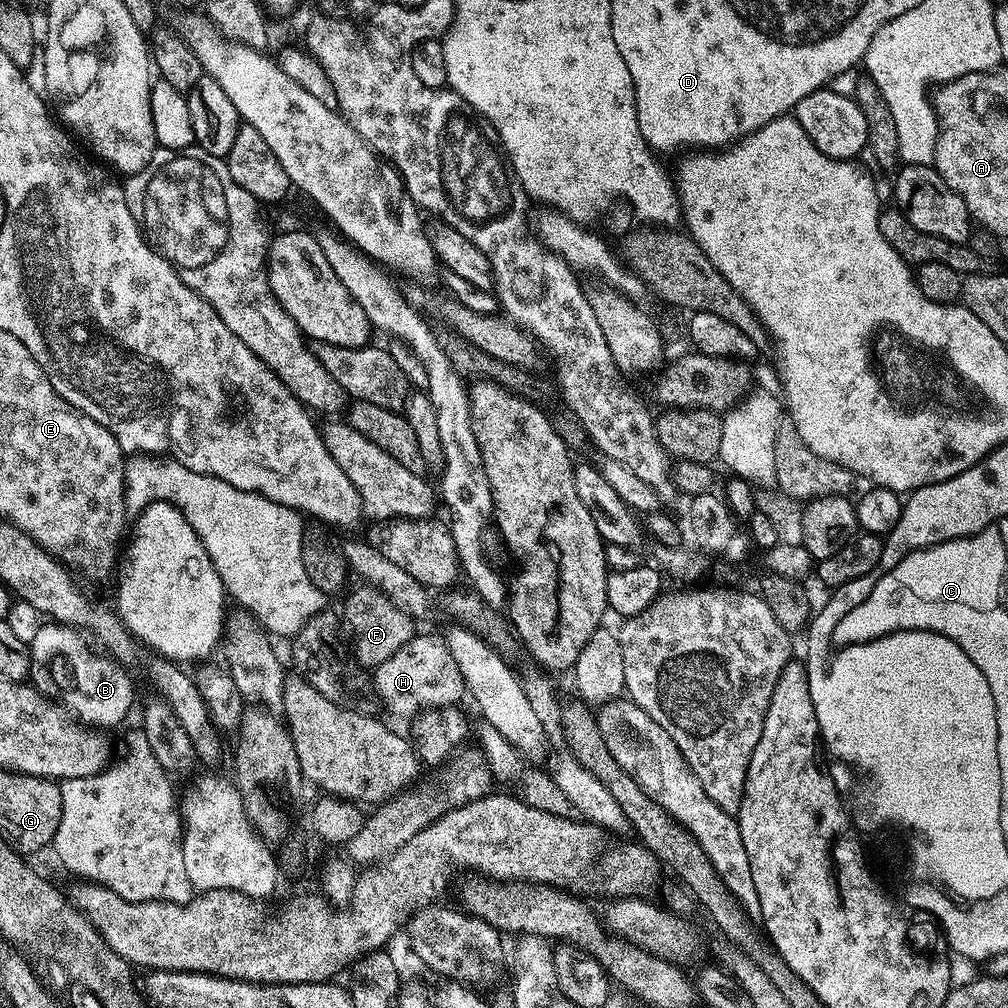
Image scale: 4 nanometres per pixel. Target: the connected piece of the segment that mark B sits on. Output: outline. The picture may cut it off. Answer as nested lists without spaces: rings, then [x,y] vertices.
[[[55,622],[44,623],[46,624],[35,632],[32,642],[30,640],[28,644],[28,678],[32,686],[47,698],[59,700],[67,711],[87,727],[103,728],[102,726],[114,726],[120,723],[127,716],[134,700],[131,673],[107,655],[99,655],[88,646],[84,647],[83,635],[77,629]]]

